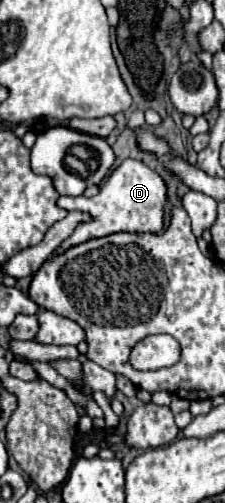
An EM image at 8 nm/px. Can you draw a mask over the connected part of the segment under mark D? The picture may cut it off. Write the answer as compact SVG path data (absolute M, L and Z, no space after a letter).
M125 159L101 185L101 191L95 197L59 197L57 207L67 209L67 211L81 211L89 213L91 221L83 221L75 227L73 235L65 239L53 255L61 255L67 249L97 239L105 237L111 233L119 231L131 231L131 233L159 233L163 229L163 205L167 201L167 189L163 179L143 165L141 161L135 159Z

